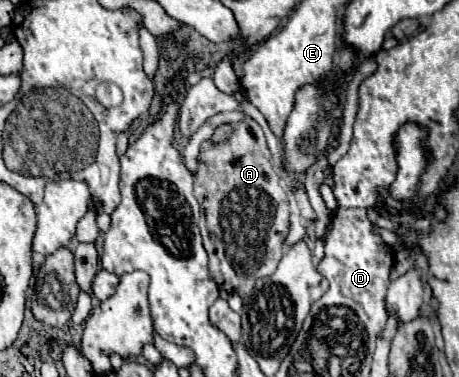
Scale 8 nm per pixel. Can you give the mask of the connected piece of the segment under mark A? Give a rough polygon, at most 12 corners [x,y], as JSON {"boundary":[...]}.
{"boundary":[[263,128],[201,144],[209,276],[251,294],[285,252],[289,196]]}

